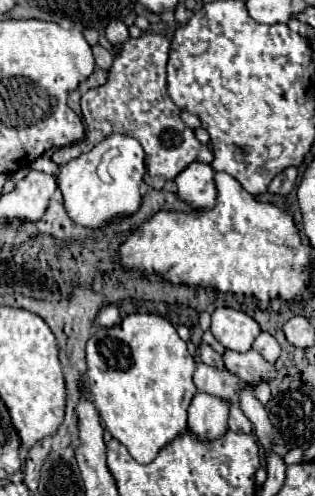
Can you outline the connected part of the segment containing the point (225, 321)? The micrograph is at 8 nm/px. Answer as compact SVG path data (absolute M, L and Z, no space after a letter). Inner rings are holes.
M217 307L211 315L211 331L215 339L231 351L249 351L255 337L261 333L255 319L251 319L247 313L229 309L229 307Z

